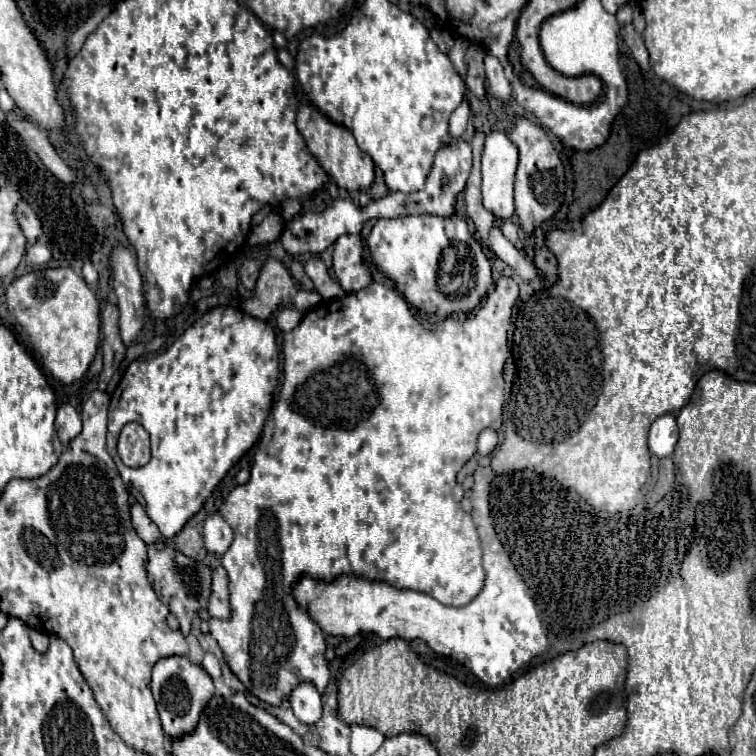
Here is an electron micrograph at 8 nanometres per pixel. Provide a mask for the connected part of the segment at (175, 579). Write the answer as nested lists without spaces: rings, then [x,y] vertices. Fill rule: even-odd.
[[[160,541],[160,543],[148,545],[146,571],[148,571],[148,581],[154,587],[156,595],[162,599],[162,603],[168,605],[170,613],[176,615],[182,633],[188,635],[192,617],[200,609],[206,609],[208,597],[212,595],[212,569],[210,569],[210,565],[200,563],[196,559],[190,559],[184,553],[176,551],[174,547],[166,545],[164,541]]]

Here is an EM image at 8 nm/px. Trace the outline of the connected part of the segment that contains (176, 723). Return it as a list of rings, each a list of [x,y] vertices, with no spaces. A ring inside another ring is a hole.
[[[164,657],[160,659],[152,669],[152,693],[158,705],[160,721],[164,727],[166,737],[180,737],[184,733],[190,733],[198,721],[198,715],[202,713],[204,705],[214,697],[216,689],[210,679],[210,675],[196,663],[192,663],[188,657]]]

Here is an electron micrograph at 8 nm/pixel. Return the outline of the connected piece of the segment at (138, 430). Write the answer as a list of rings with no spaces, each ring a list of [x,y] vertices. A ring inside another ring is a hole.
[[[126,423],[118,439],[118,455],[128,467],[142,467],[150,461],[150,439],[140,423]]]

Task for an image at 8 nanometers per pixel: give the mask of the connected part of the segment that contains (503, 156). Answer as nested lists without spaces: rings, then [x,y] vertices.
[[[492,131],[486,137],[482,151],[482,197],[484,207],[490,209],[496,219],[510,219],[514,213],[514,173],[518,167],[518,149],[502,131]]]

